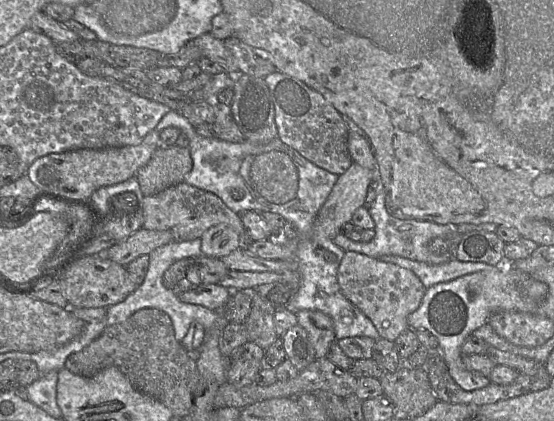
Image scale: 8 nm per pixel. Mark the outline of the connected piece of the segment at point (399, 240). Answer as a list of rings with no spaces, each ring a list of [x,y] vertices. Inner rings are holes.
[[[379,184],[376,198],[369,208],[369,213],[374,220],[375,236],[369,242],[354,242],[340,233],[338,233],[333,243],[344,251],[353,251],[363,253],[367,256],[379,258],[384,255],[395,255],[408,258],[414,261],[426,262],[437,265],[453,258],[453,252],[444,254],[433,254],[429,251],[428,244],[435,238],[449,238],[454,235],[457,225],[437,224],[431,221],[416,219],[399,219],[395,217],[386,208],[386,192]]]

